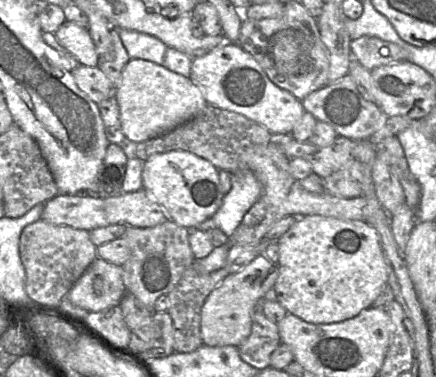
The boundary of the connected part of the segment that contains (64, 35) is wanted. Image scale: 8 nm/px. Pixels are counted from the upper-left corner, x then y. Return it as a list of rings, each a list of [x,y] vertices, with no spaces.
[[[65,21],[54,32],[54,35],[58,43],[71,53],[80,64],[89,67],[98,66],[99,56],[86,26]]]

